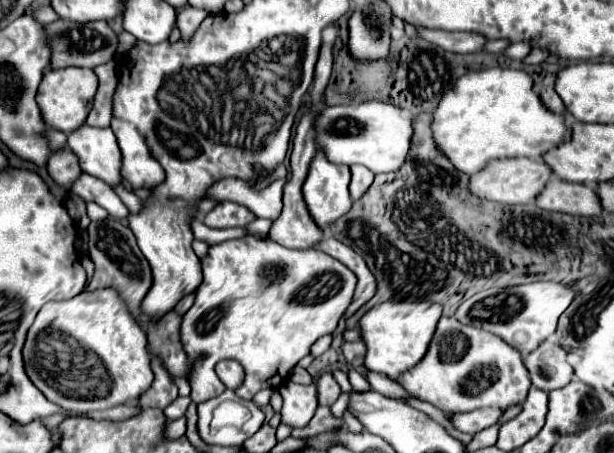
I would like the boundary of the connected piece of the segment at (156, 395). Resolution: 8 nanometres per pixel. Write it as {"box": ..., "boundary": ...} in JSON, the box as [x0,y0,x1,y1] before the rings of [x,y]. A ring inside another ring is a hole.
{"box":[140,359,178,407],"boundary":[[[154,359],[152,361],[152,371],[154,371],[154,383],[150,389],[140,397],[140,407],[168,407],[176,397],[178,389],[170,381],[170,373]]]}

